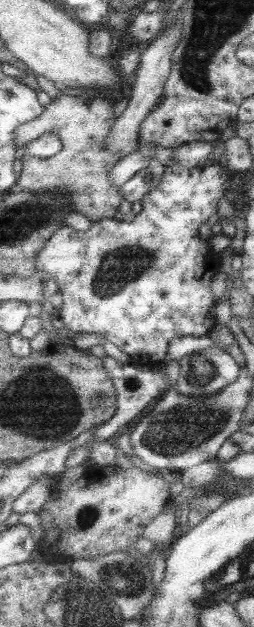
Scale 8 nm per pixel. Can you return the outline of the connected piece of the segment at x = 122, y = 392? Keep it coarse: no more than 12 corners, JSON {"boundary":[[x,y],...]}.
{"boundary":[[101,359],[115,392],[115,414],[69,450],[64,471],[82,465],[91,442],[127,429],[152,398],[170,388],[152,372]]}

